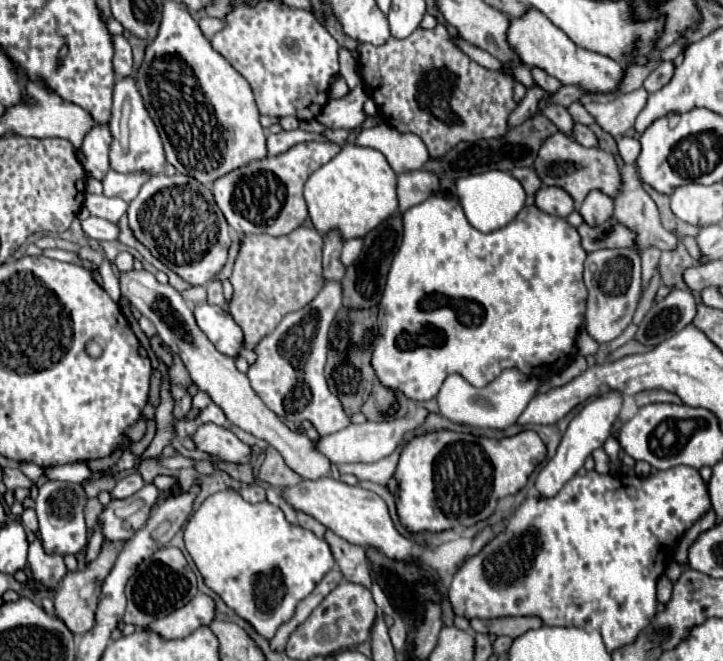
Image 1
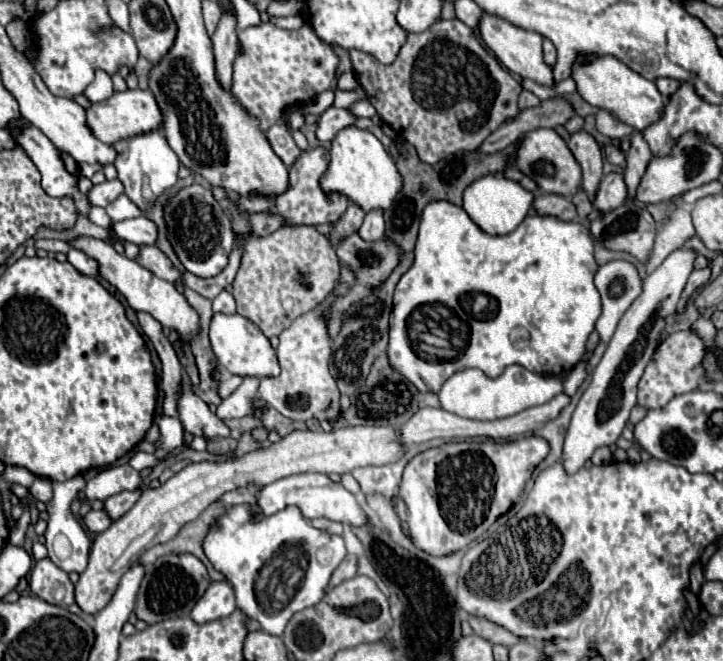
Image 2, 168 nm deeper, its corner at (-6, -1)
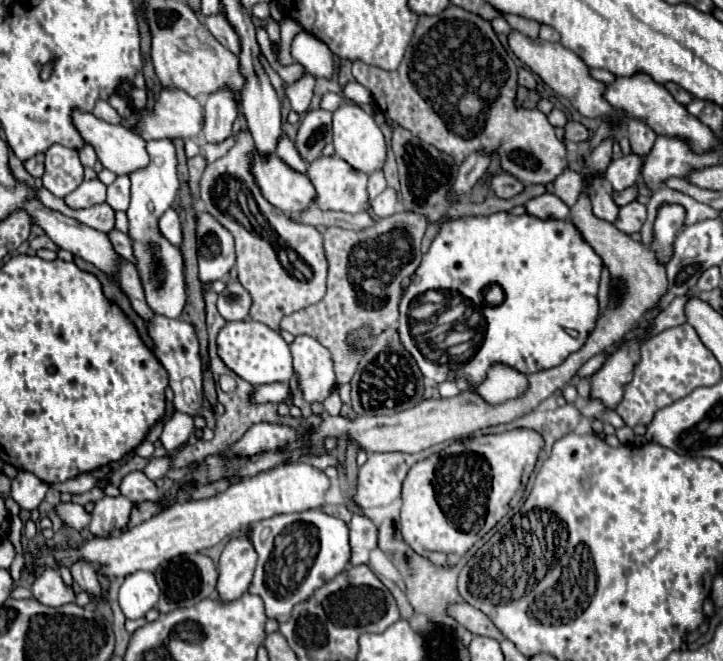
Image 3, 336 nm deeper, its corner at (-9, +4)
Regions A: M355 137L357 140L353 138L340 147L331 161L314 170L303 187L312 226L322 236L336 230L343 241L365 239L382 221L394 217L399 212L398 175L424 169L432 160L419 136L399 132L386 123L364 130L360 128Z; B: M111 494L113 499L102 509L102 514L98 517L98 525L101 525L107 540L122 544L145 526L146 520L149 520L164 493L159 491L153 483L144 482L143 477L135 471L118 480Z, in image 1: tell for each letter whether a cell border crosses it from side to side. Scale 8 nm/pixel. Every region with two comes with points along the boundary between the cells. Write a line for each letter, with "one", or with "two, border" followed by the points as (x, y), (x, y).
A: two, border (351, 141), (357, 145), (376, 149), (397, 175)
B: two, border (145, 482), (131, 495), (113, 499)

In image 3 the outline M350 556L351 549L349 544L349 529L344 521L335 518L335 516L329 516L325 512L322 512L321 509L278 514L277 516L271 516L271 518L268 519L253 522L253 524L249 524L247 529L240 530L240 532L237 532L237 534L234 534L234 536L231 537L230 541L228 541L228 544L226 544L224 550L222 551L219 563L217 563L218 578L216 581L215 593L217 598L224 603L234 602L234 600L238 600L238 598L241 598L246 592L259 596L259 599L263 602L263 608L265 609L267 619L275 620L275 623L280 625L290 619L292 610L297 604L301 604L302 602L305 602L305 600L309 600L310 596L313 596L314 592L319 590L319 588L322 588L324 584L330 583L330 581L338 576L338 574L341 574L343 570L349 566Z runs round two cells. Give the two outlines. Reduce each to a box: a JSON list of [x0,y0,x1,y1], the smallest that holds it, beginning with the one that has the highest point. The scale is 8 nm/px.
[[247,509,351,625],[217,529,256,603]]

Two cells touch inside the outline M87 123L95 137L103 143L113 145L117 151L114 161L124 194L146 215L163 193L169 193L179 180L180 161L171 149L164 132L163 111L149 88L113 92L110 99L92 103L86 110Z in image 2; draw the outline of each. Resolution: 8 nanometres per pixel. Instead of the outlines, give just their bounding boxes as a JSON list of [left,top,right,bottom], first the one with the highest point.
[[86,88,164,145],[113,130,180,215]]

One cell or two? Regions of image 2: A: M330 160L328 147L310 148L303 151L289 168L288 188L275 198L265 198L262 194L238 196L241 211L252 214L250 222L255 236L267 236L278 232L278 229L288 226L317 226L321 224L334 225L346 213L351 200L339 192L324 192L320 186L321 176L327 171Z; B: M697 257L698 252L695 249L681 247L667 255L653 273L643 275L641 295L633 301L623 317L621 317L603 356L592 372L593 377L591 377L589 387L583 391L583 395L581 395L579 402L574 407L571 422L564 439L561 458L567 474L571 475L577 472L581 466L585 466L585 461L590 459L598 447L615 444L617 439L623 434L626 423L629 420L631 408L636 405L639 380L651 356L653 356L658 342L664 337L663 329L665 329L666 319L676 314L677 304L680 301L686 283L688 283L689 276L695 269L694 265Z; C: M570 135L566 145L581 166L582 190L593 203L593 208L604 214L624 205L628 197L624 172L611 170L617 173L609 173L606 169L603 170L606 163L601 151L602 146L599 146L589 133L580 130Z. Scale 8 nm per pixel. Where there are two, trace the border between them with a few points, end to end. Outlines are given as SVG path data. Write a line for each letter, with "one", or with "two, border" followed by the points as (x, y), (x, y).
A: two, border (252, 214), (270, 210), (274, 214), (280, 215), (287, 224)
B: one
C: two, border (605, 171), (600, 178), (594, 199), (591, 201)

